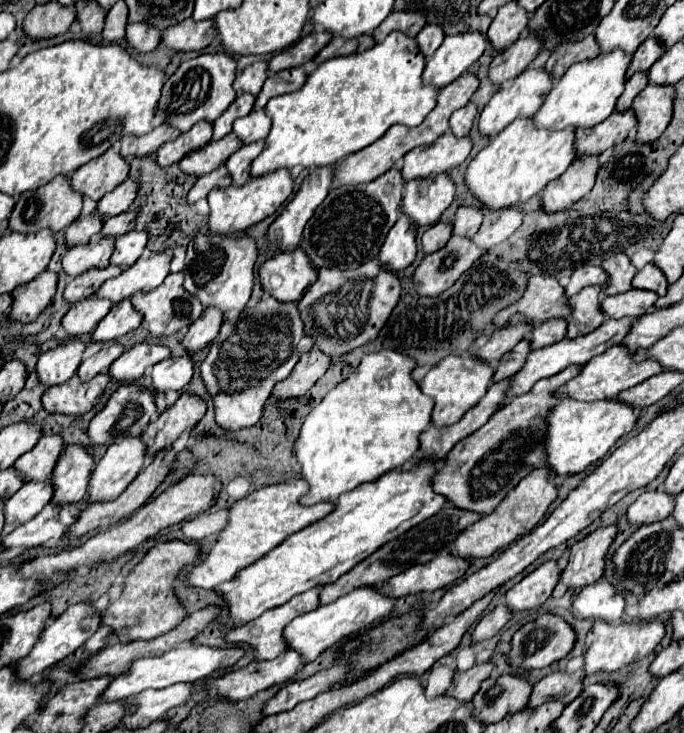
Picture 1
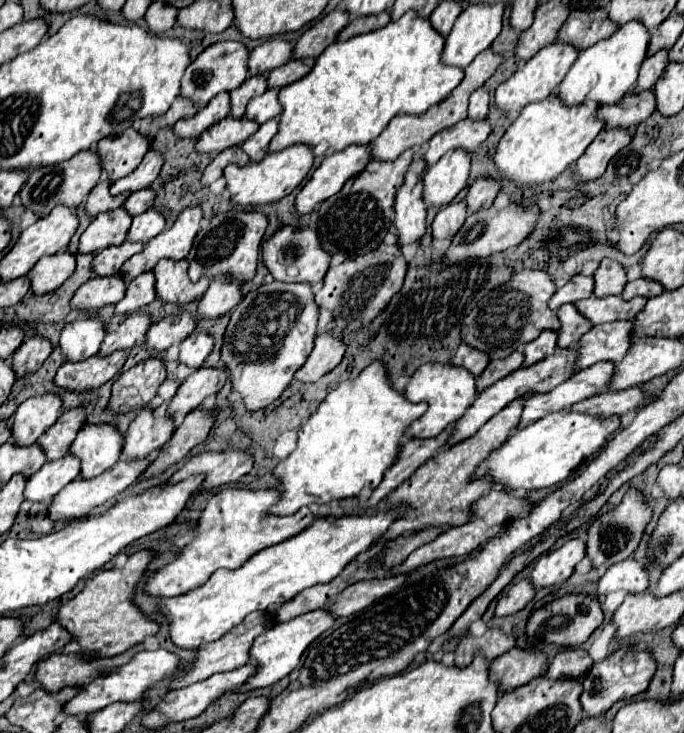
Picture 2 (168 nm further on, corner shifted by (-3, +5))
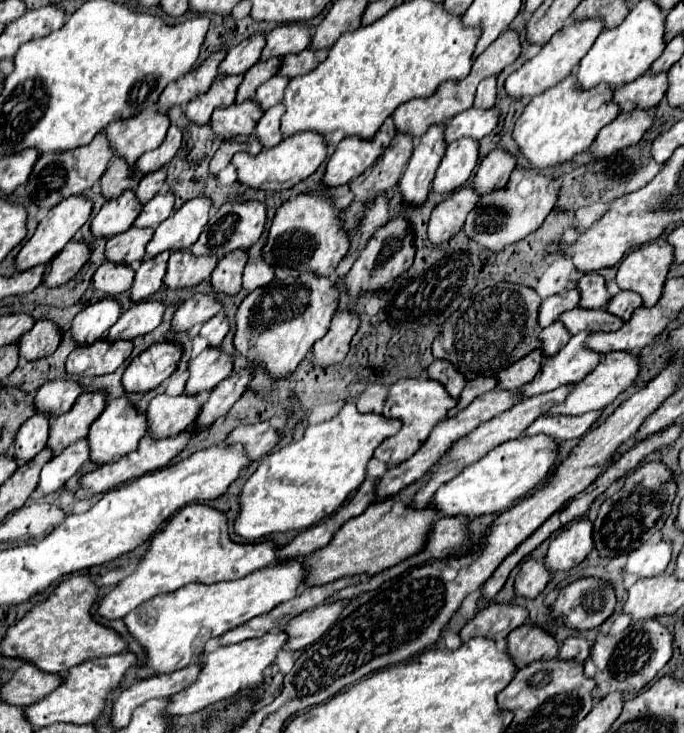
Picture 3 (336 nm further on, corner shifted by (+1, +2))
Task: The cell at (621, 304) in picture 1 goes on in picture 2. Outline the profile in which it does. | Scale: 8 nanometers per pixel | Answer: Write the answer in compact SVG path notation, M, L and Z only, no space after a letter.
M606 296L606 298L584 298L576 302L576 308L588 316L592 324L606 324L616 320L630 320L634 318L644 306L648 298L634 296L632 300L622 300L622 296Z

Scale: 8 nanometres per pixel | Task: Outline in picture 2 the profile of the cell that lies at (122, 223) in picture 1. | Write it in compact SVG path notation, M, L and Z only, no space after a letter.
M144 188L144 190L138 190L128 196L128 200L124 202L124 210L130 216L138 216L138 214L146 212L148 208L152 208L152 202L154 202L154 192L150 192L150 188Z

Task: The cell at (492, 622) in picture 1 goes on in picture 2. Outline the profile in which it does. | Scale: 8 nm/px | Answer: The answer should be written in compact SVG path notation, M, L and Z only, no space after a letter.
M522 580L522 582L510 584L506 588L506 592L502 594L502 598L498 600L498 606L496 606L494 616L496 618L502 618L502 616L508 616L508 614L520 612L534 598L534 594L536 594L536 590L530 584L530 580Z

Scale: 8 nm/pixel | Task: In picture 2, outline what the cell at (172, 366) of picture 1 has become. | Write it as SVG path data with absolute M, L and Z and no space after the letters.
M194 334L188 336L182 344L180 344L180 354L178 354L178 362L188 366L190 370L198 370L202 366L202 362L206 360L206 356L210 354L210 348L214 346L212 338L206 334Z

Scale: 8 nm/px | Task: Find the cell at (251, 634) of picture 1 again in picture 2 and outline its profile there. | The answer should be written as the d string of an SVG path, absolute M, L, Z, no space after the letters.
M252 612L250 616L246 616L246 620L242 624L238 624L238 628L232 628L226 636L222 636L222 640L202 646L198 656L196 656L194 666L182 678L174 680L170 684L170 688L182 688L186 684L194 684L198 680L204 680L204 678L212 676L214 672L226 672L226 670L234 670L238 666L248 664L250 662L250 646L252 646L252 642L256 640L256 636L260 636L266 630L270 630L274 624L276 624L276 620L272 616L268 616L266 612Z

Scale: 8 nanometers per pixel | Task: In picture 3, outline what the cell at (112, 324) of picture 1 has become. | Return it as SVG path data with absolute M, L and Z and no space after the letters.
M164 251L152 259L144 259L136 271L134 283L132 283L132 301L144 301L150 295L154 295L162 287L162 279L166 273L166 261L170 257L170 251Z

